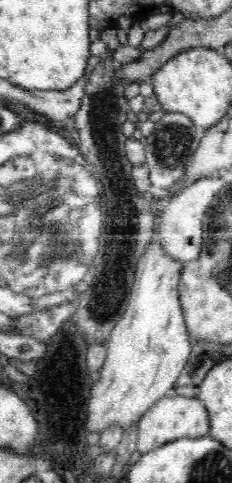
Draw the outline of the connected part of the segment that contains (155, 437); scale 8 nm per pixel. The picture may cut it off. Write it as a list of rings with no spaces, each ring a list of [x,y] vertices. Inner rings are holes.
[[[171,393],[157,400],[139,420],[136,450],[141,453],[149,452],[159,445],[184,437],[205,437],[210,435],[210,416],[202,400],[197,397],[179,396]]]

